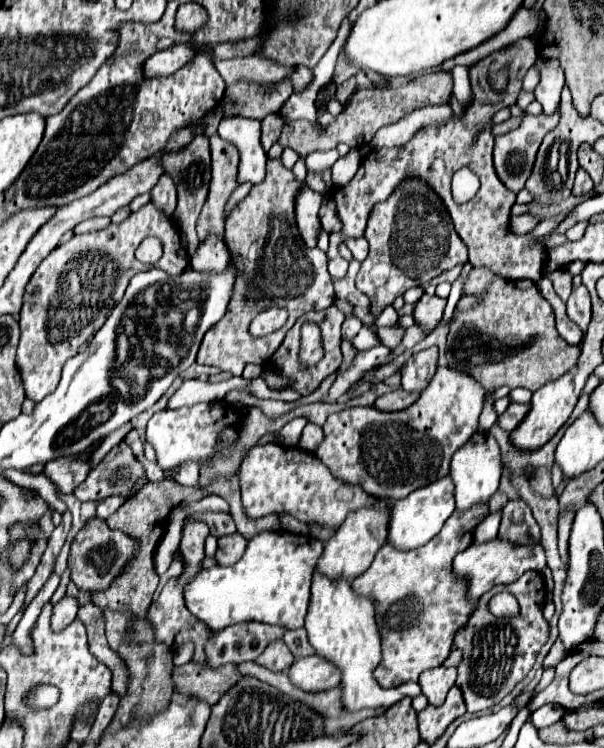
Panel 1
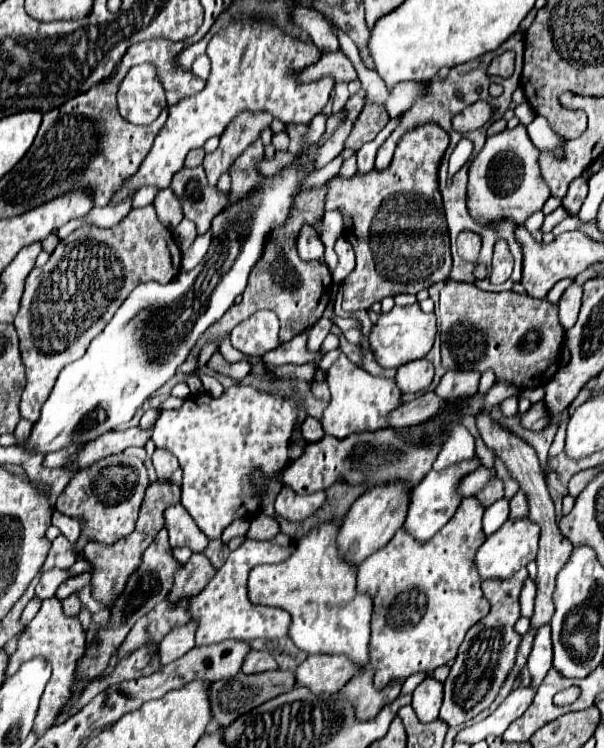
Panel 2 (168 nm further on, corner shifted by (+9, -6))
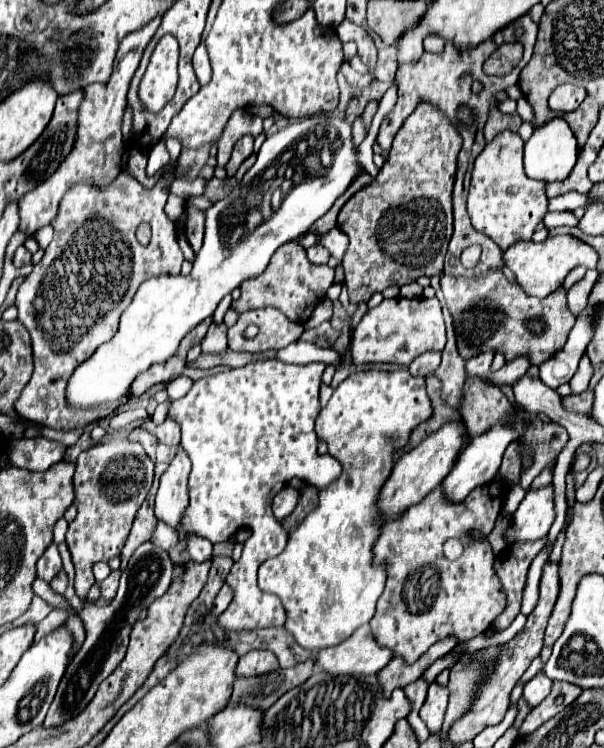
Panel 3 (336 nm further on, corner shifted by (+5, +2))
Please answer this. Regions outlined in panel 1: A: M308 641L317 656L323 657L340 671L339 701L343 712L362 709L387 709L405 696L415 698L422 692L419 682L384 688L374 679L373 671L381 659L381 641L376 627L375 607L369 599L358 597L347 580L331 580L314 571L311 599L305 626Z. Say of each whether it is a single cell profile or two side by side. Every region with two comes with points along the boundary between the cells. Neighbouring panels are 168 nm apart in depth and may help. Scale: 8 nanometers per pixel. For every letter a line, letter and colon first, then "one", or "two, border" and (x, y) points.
A: one

